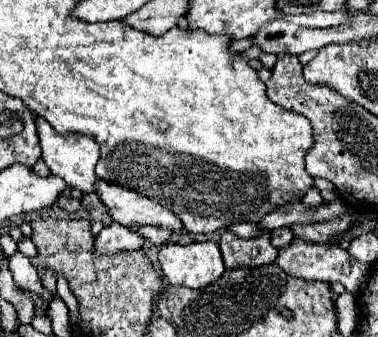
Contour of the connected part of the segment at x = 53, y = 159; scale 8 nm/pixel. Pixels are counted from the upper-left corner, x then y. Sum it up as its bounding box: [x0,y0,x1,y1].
[35,117,99,193]

